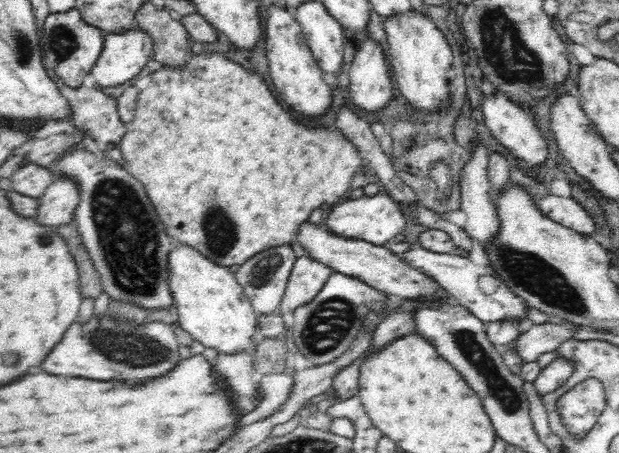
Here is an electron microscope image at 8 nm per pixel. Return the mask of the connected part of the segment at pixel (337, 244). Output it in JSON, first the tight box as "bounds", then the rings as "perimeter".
{"bounds":[293,217,442,299],"perimeter":[[[308,217],[300,221],[293,236],[293,243],[298,244],[304,250],[304,254],[332,267],[334,271],[353,276],[377,291],[396,296],[397,299],[429,297],[436,291],[442,291],[432,279],[403,262],[398,255],[383,245],[336,233],[324,221],[318,224],[308,220]]]}

